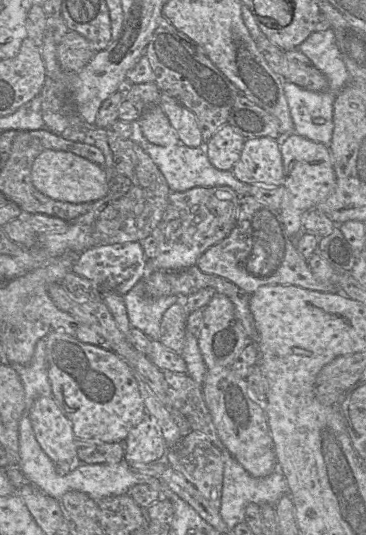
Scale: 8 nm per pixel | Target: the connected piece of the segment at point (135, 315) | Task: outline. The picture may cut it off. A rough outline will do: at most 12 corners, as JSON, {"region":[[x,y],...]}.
{"region":[[140,280],[124,297],[132,327],[160,340],[165,311],[187,296],[153,298]]}

